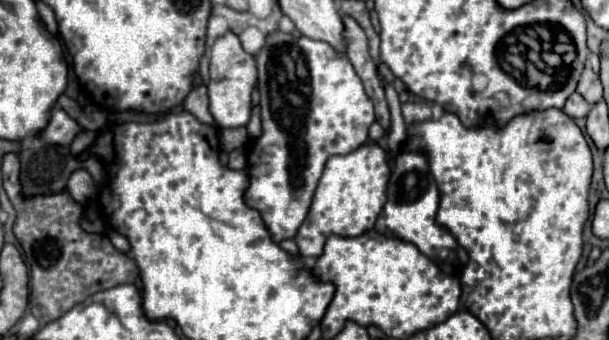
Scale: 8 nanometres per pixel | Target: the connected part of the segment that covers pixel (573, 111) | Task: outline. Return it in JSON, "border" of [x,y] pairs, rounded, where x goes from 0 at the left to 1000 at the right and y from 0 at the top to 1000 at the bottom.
{"border":[[[943,271],[933,294],[929,294],[929,312],[926,312],[926,329],[939,347],[959,347],[966,329],[969,329],[969,306],[949,276]]]}

